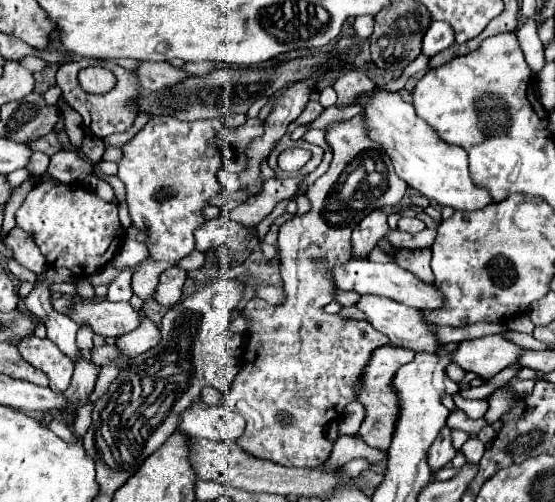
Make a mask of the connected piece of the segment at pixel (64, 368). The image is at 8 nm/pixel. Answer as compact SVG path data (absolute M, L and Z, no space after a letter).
M31 335L19 343L17 349L27 363L41 369L49 377L49 387L53 387L55 393L63 393L70 385L73 363L55 347L53 341Z

